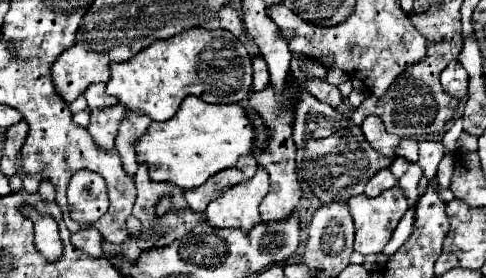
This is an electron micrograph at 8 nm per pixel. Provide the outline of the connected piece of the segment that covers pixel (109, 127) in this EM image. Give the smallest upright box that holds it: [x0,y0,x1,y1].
[87,103,127,151]

